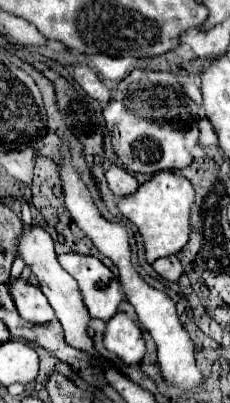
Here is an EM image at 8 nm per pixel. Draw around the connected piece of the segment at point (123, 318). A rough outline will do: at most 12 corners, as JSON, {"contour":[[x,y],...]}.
{"contour":[[117,312],[103,344],[125,364],[139,364],[145,338],[139,324]]}

